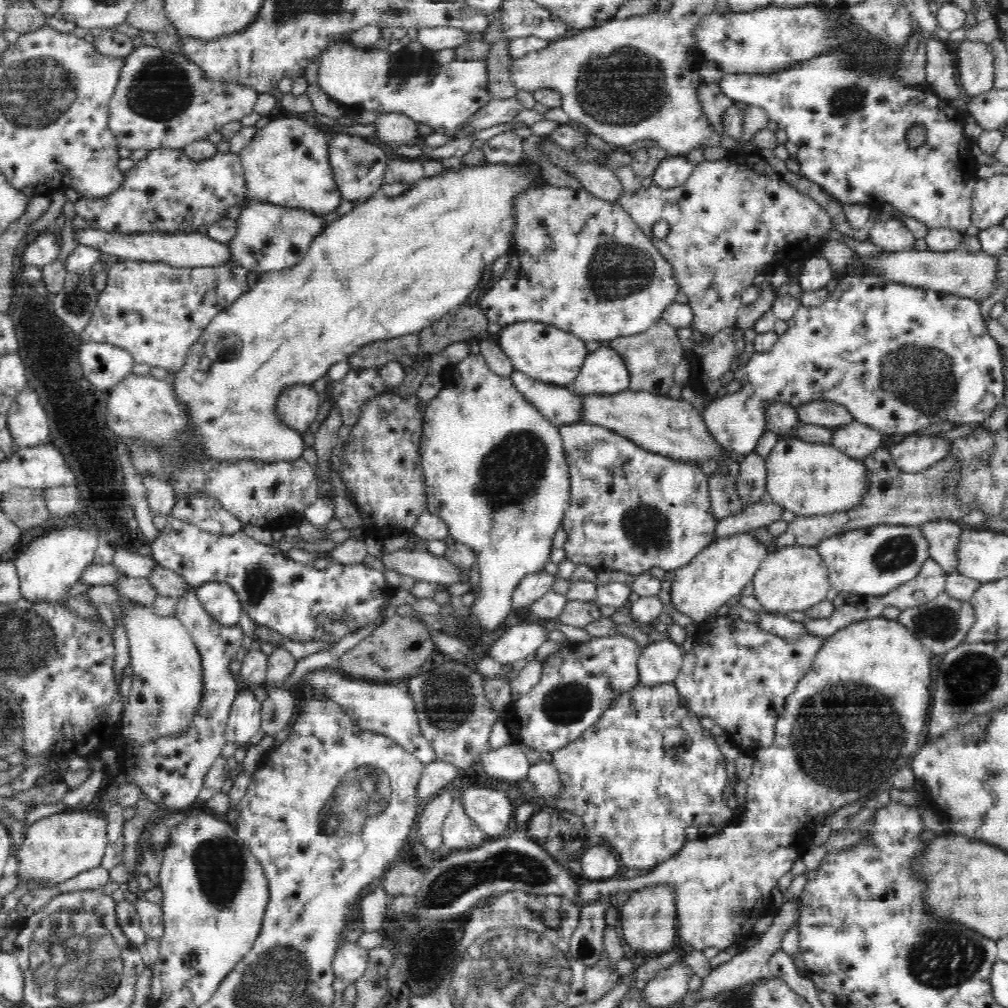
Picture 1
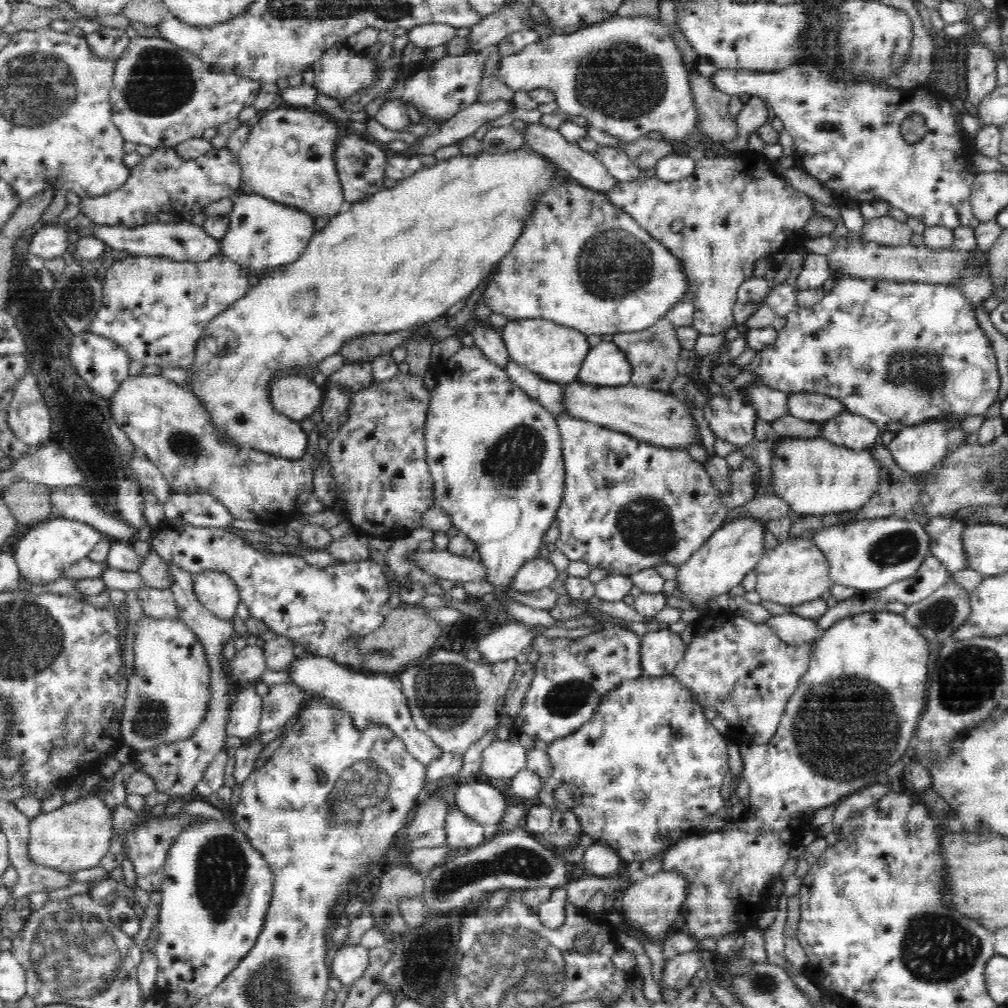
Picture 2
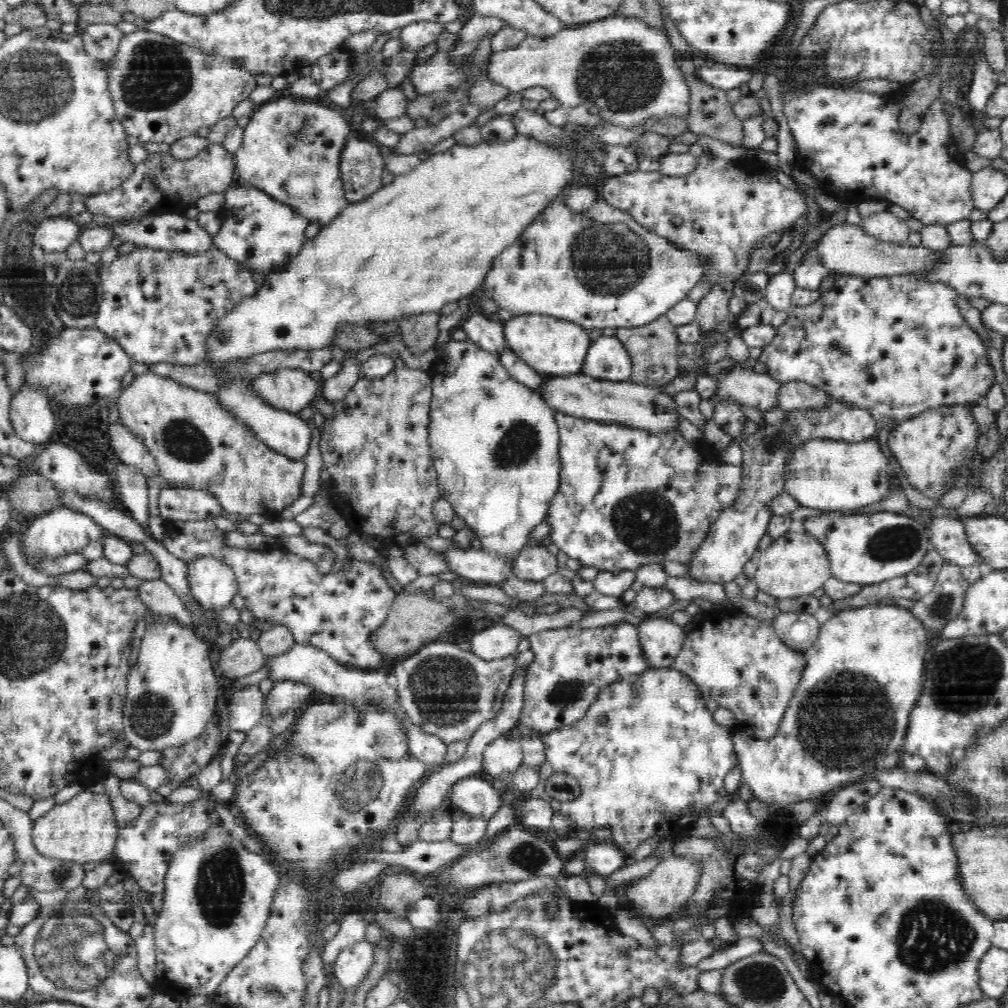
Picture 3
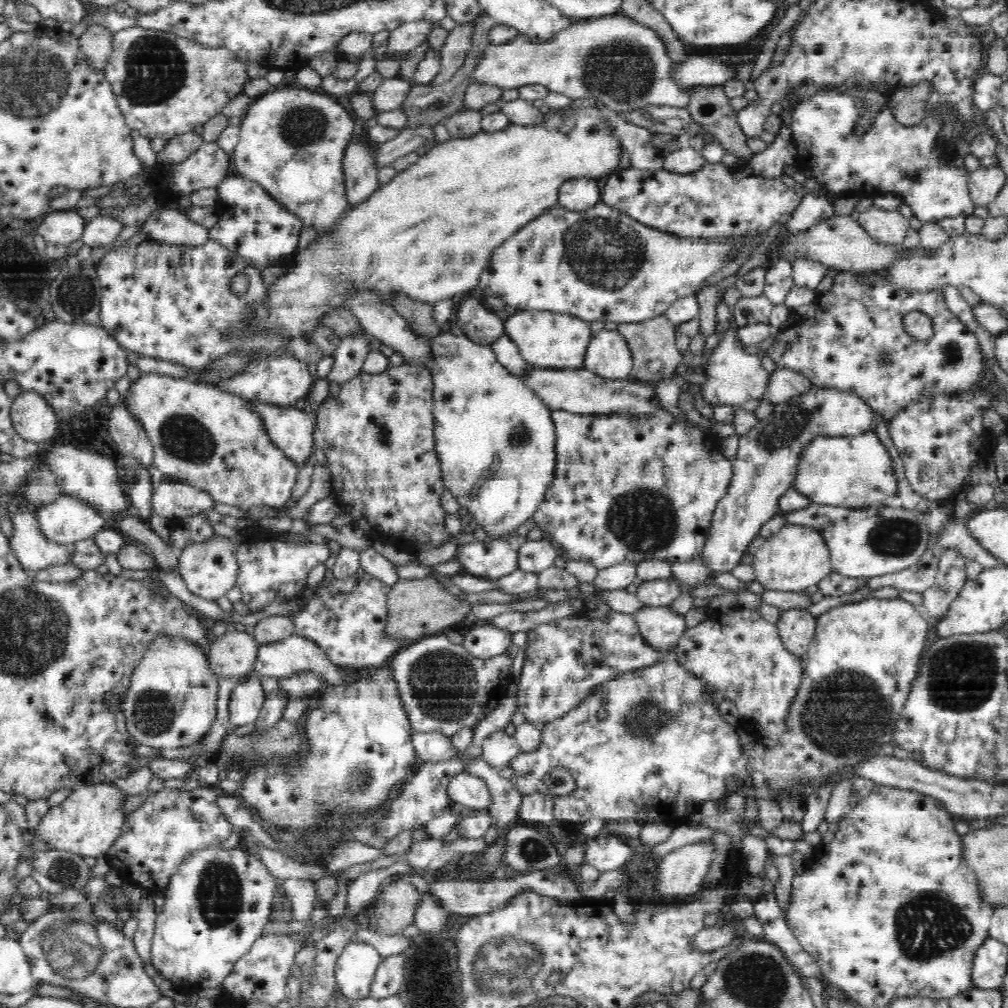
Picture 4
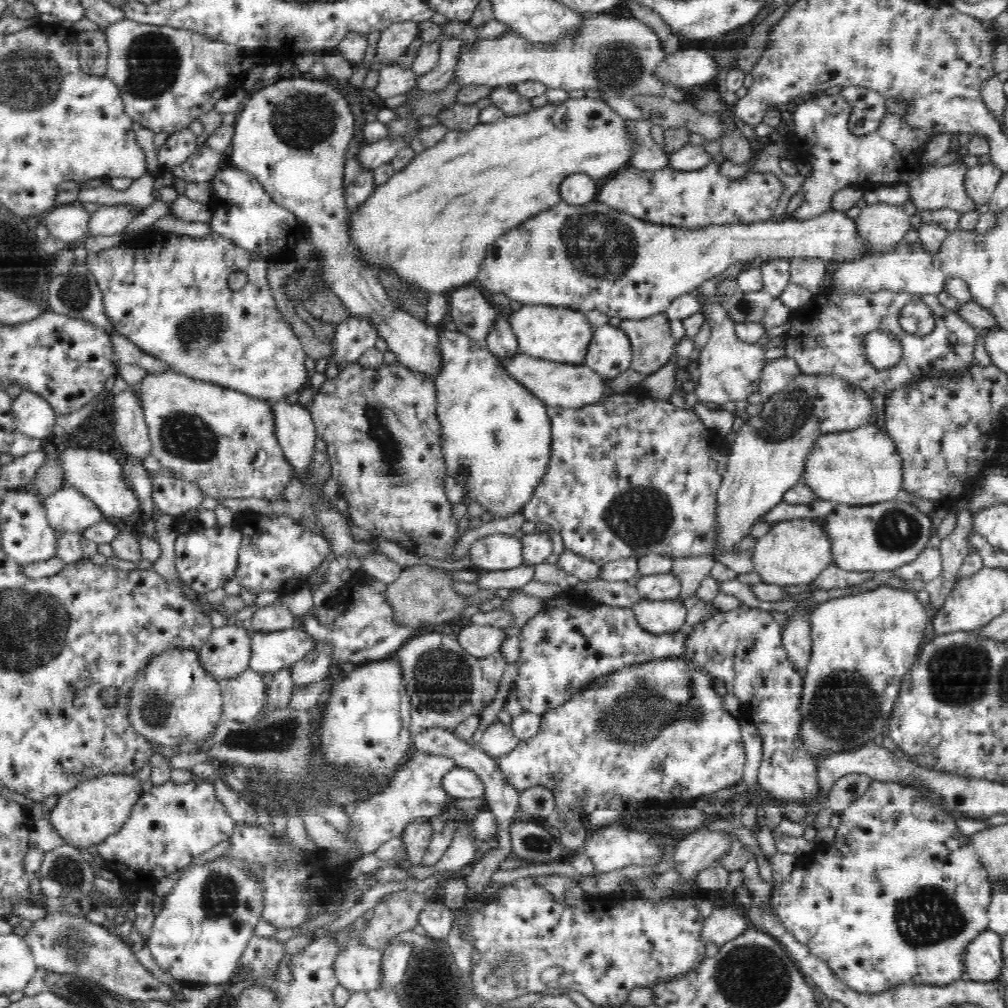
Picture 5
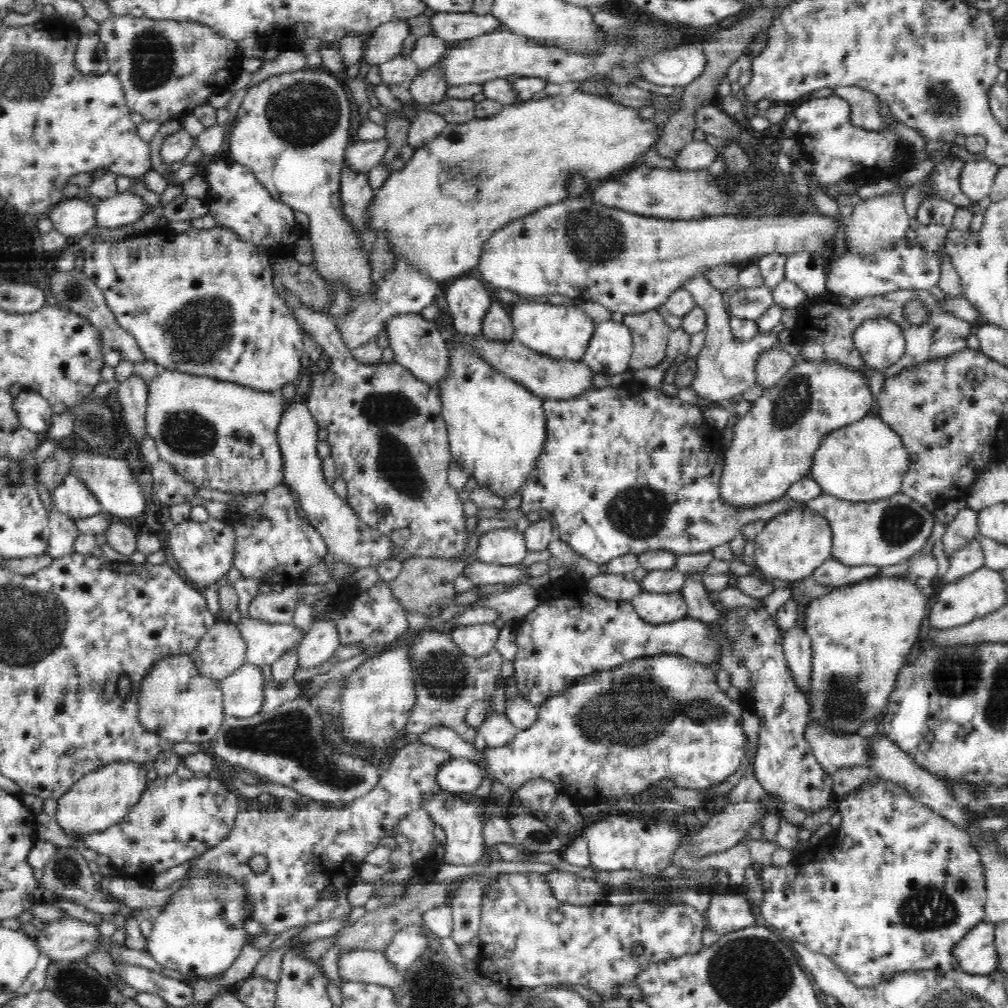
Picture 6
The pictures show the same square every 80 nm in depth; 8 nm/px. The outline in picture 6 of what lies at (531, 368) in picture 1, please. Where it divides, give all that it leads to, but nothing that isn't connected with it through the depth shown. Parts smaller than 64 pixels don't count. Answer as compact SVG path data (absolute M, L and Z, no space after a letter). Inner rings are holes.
M535 301L523 303L518 302L512 310L511 322L513 325L513 339L520 341L526 348L542 353L548 357L570 361L582 361L584 353L589 345L589 340L593 337L596 324L584 312L579 303L572 303L565 306L562 304L540 303Z

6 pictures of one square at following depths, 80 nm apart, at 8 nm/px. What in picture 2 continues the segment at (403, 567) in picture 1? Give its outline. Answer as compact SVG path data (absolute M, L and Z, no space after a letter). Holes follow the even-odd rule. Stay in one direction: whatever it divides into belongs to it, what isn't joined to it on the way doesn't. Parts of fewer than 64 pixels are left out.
M435 548L416 552L410 558L418 568L422 568L432 576L463 583L486 580L486 565L482 565L476 557L460 557L448 550L441 551Z

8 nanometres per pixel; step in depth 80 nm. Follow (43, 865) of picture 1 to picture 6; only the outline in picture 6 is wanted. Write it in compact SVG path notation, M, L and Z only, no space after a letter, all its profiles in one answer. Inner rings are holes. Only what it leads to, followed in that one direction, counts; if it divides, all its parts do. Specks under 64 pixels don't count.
M110 762L108 766L86 774L58 800L55 814L58 824L73 838L105 832L110 826L122 822L138 804L147 788L146 775L145 766L134 762Z

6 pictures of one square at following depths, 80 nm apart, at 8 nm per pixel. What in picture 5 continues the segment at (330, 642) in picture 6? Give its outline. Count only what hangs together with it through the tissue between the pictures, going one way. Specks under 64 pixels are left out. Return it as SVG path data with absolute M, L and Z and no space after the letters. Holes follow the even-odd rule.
M315 641L314 656L312 658L304 658L298 664L292 666L292 677L294 684L304 685L312 684L319 680L325 680L330 676L328 666L332 662L332 645L324 643L324 641Z

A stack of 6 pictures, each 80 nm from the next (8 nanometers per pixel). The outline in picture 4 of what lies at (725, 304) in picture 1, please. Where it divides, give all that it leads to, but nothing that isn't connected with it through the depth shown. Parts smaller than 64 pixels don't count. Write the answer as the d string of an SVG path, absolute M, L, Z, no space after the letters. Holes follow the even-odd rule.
M722 161L707 162L700 170L691 173L673 173L666 169L659 171L643 171L630 166L628 169L618 169L608 175L601 201L608 206L620 210L634 220L651 229L658 229L691 240L726 241L744 238L752 233L761 233L772 227L772 224L792 212L800 204L801 195L788 187L781 178L764 178L764 176L744 176L732 178L728 168Z

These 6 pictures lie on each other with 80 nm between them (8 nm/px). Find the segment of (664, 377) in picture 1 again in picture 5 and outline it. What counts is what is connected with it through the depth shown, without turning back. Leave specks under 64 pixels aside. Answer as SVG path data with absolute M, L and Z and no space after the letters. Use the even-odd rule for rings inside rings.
M664 313L642 321L622 321L621 330L630 339L632 370L647 375L662 368L672 354L677 340L672 336L670 320Z

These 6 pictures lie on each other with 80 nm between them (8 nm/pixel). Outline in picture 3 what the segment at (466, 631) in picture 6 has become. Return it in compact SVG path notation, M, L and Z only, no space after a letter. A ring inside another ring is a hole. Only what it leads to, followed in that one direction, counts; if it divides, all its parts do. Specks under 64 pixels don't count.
M496 621L491 626L472 634L470 638L471 652L487 661L513 656L520 639L524 636L516 627L506 626Z

